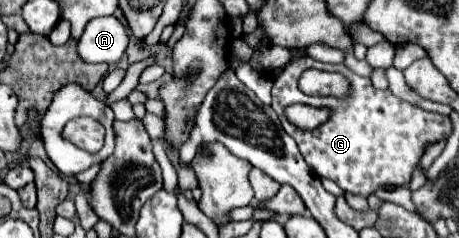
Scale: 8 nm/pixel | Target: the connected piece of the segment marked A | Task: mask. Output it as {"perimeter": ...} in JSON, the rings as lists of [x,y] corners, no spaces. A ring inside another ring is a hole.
{"perimeter":[[[96,17],[86,25],[78,41],[78,53],[86,63],[116,63],[126,47],[128,33],[116,17]]]}

